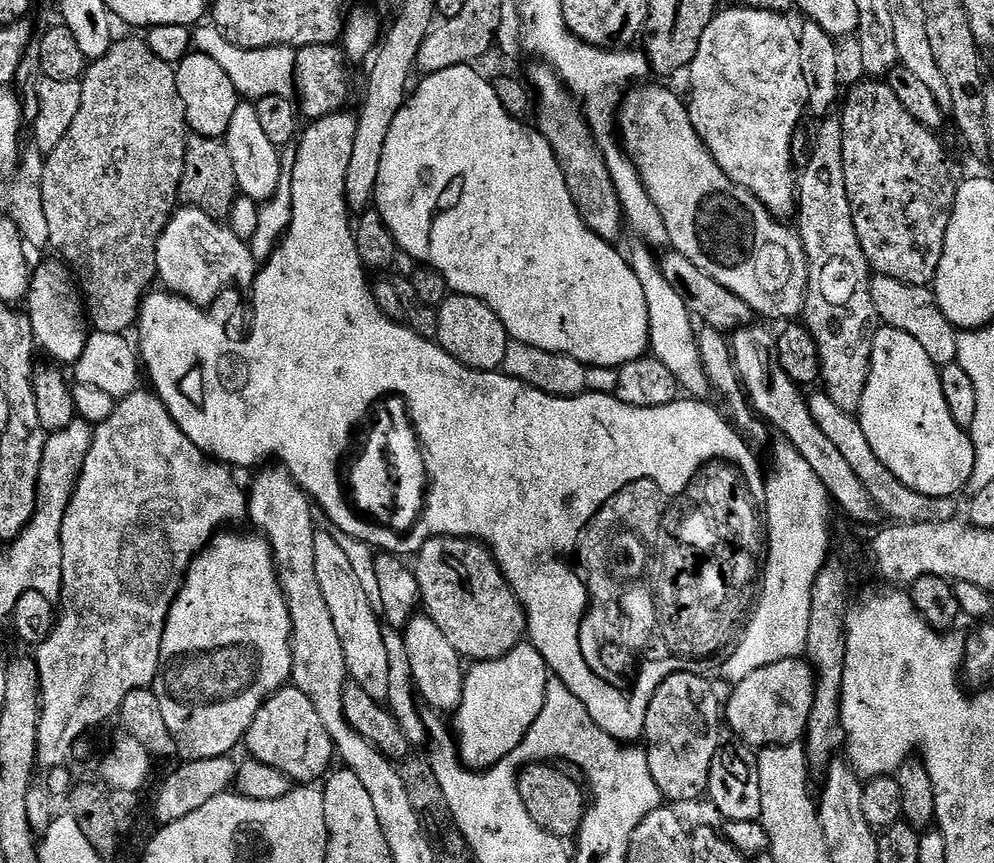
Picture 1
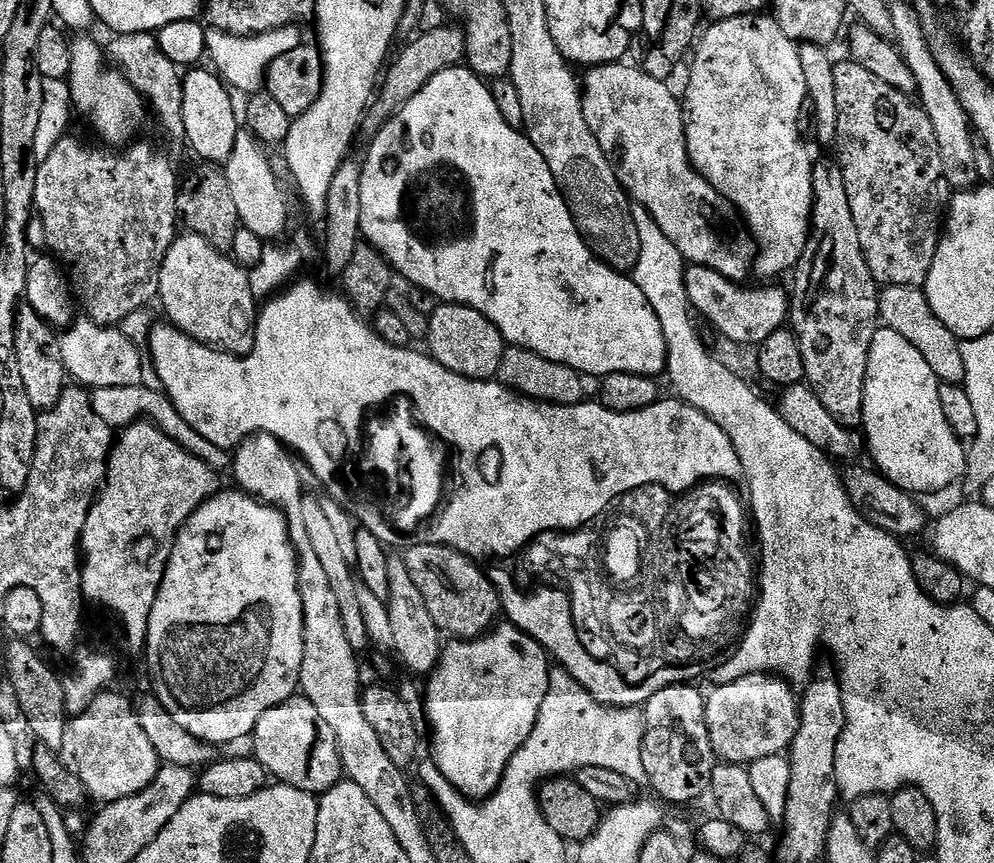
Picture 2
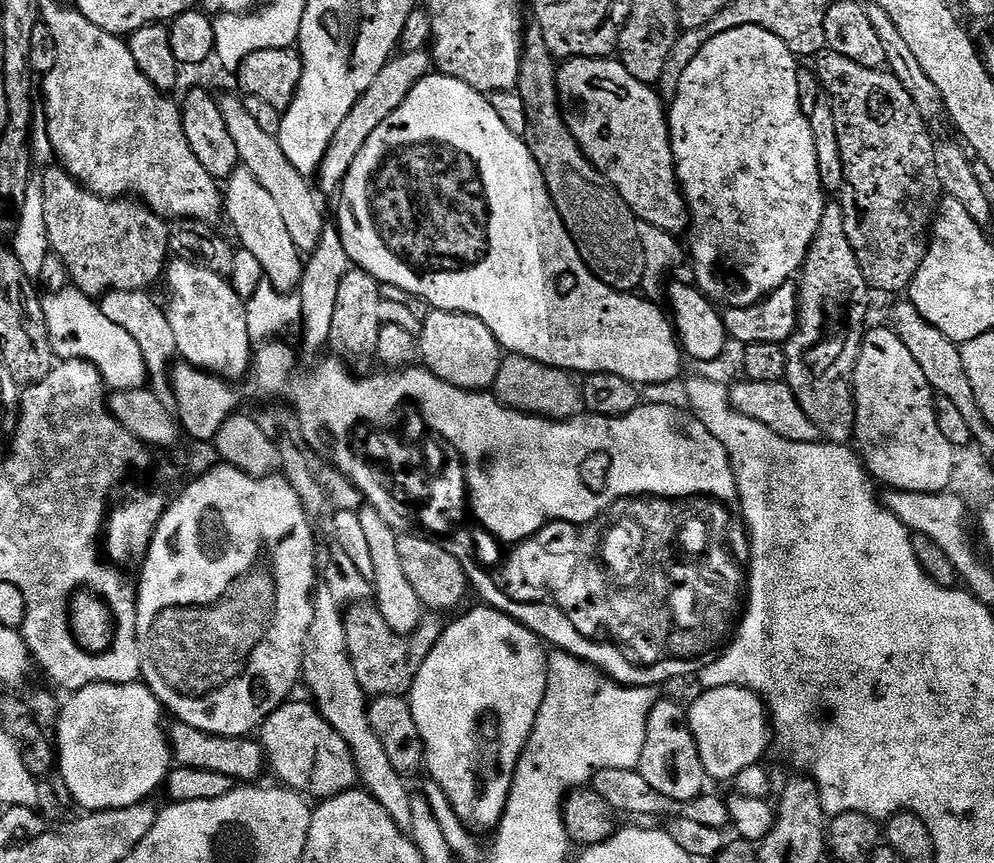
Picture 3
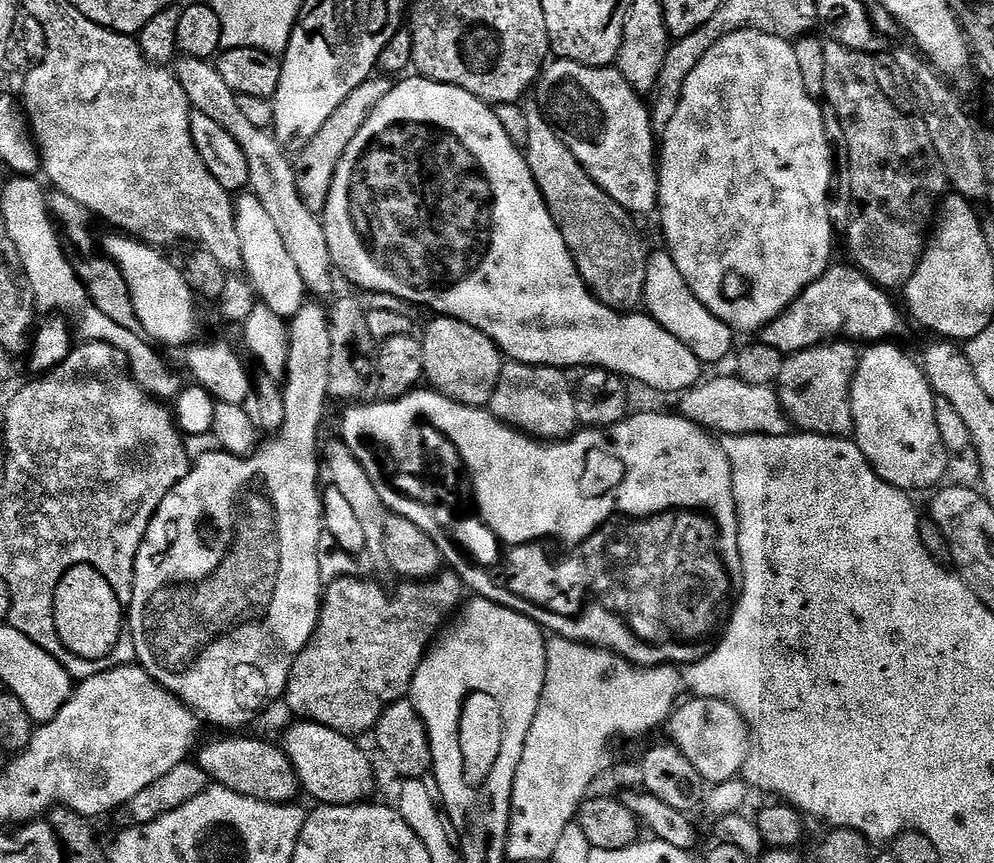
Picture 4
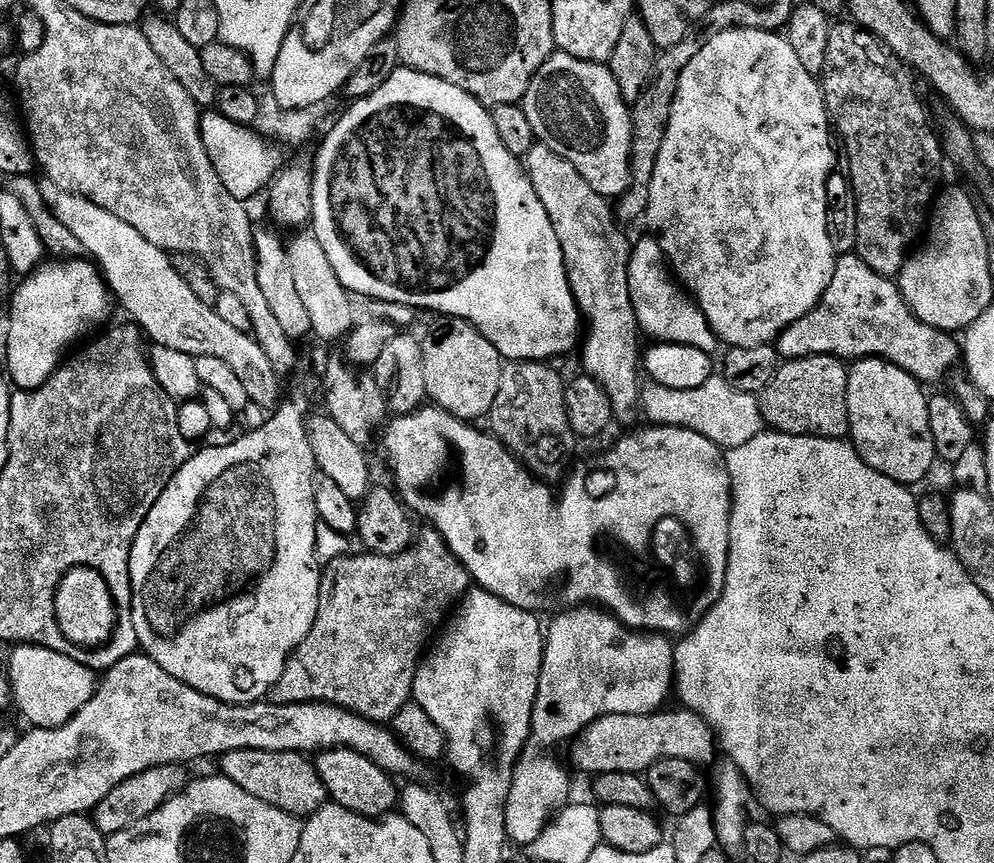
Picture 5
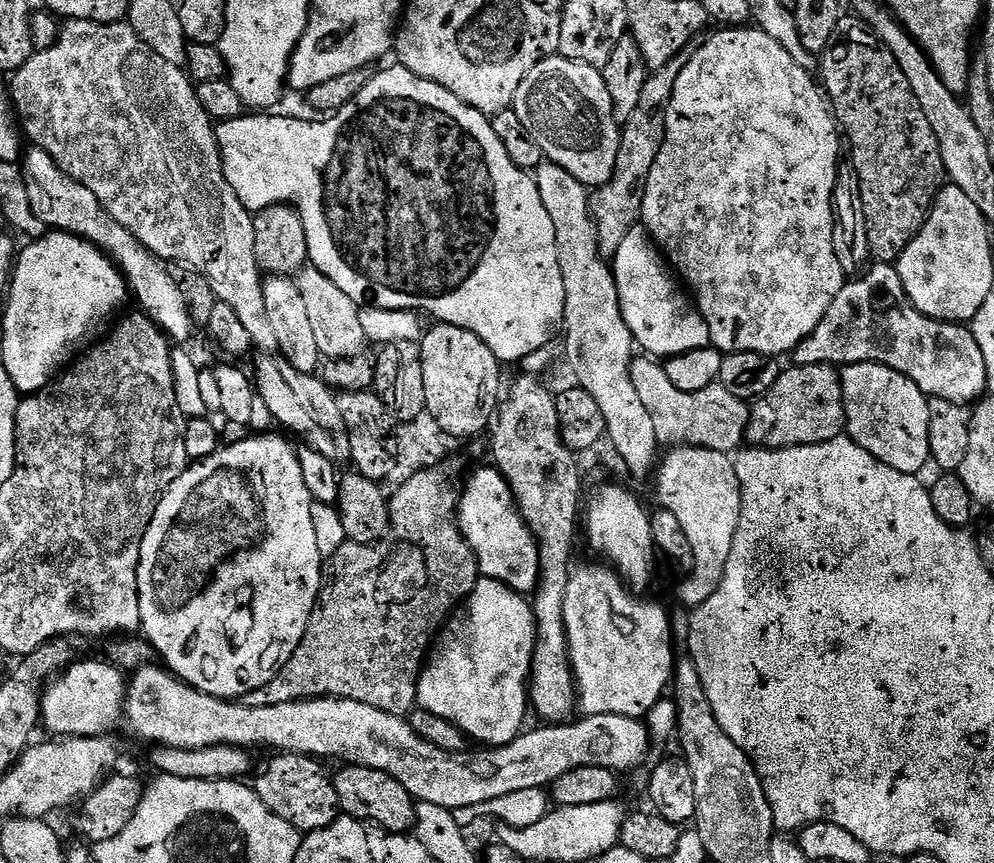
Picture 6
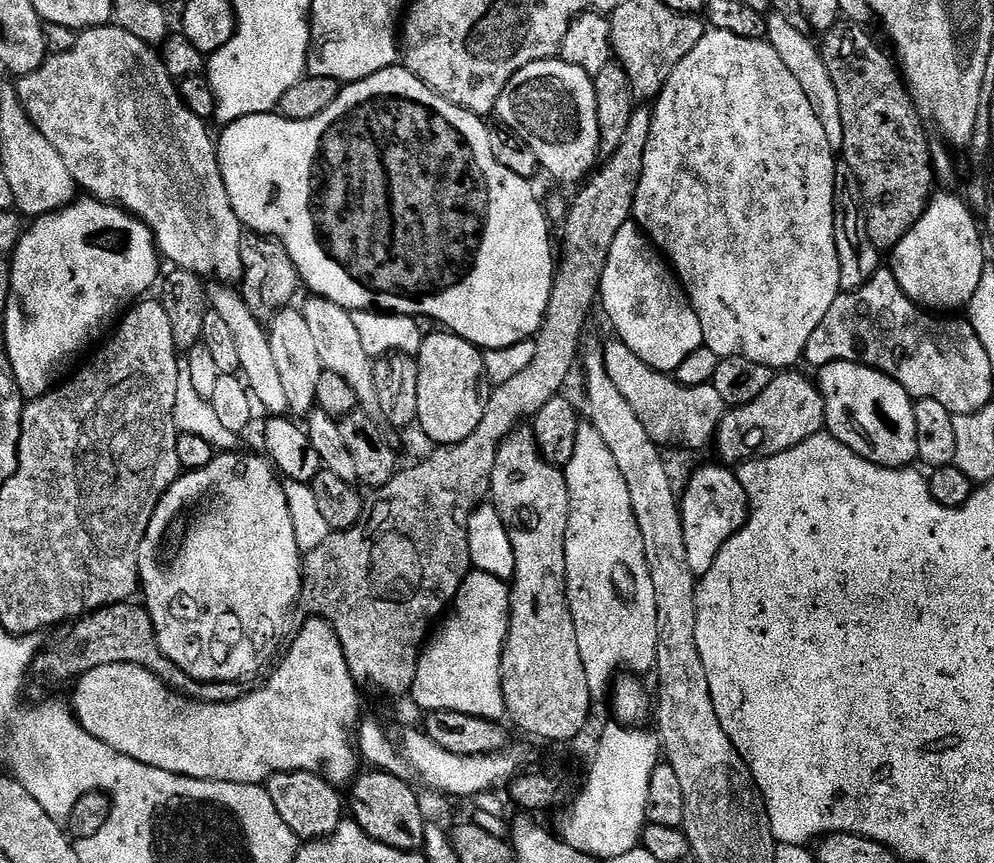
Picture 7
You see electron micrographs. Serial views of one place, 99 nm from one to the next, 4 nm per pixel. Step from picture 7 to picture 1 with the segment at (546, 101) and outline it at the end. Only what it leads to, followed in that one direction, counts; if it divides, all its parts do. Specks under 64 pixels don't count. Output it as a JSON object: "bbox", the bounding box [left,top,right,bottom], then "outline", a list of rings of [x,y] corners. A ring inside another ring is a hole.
{"bbox":[618,86,808,322],"outline":[[[648,86],[633,87],[627,93],[629,96],[625,98],[624,105],[619,105],[618,132],[622,137],[624,151],[628,153],[628,157],[634,162],[634,166],[646,186],[646,194],[650,194],[654,206],[658,206],[658,214],[662,214],[662,222],[666,222],[667,243],[672,243],[669,245],[675,251],[682,253],[686,258],[690,258],[690,262],[694,262],[694,266],[698,266],[698,270],[702,270],[702,274],[706,274],[710,278],[714,278],[714,282],[726,286],[726,290],[730,290],[730,294],[738,294],[738,298],[742,298],[742,302],[746,302],[746,306],[750,306],[757,317],[765,316],[768,320],[784,320],[780,322],[795,321],[803,313],[804,303],[806,302],[806,290],[808,289],[808,259],[806,258],[804,241],[800,239],[799,231],[793,225],[791,228],[788,222],[783,219],[773,216],[757,196],[750,194],[750,190],[735,184],[724,173],[722,166],[718,166],[718,162],[714,162],[710,150],[702,142],[702,138],[697,134],[690,122],[688,105],[683,99],[679,100],[668,88],[644,87]]]}

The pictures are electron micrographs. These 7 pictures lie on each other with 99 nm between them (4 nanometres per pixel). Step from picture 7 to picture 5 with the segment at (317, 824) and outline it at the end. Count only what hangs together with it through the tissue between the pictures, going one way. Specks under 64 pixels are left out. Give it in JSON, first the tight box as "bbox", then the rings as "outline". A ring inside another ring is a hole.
{"bbox":[219,750,329,818],"outline":[[[234,750],[219,757],[219,771],[230,778],[246,794],[254,794],[262,802],[297,818],[313,816],[329,803],[328,787],[322,782],[315,763],[303,752],[271,752],[270,750]]]}

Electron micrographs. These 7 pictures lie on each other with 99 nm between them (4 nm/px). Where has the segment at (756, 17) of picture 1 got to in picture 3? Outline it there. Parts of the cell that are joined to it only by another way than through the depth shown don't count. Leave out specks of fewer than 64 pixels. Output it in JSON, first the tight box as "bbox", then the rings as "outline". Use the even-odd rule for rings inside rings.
{"bbox":[667,26,826,308],"outline":[[[742,26],[738,30],[726,30],[726,34],[710,38],[710,42],[702,46],[698,58],[694,58],[690,66],[682,70],[678,90],[676,95],[671,97],[670,107],[667,109],[668,133],[672,139],[676,176],[680,180],[680,190],[688,202],[690,213],[692,272],[696,275],[694,284],[709,300],[719,301],[721,305],[730,308],[757,304],[774,290],[778,290],[778,286],[789,283],[803,269],[810,246],[820,232],[822,214],[826,207],[826,193],[818,174],[818,150],[814,150],[812,121],[798,102],[799,73],[797,56],[788,49],[786,42],[782,42],[782,38],[770,34],[770,30],[762,30],[758,26]]]}

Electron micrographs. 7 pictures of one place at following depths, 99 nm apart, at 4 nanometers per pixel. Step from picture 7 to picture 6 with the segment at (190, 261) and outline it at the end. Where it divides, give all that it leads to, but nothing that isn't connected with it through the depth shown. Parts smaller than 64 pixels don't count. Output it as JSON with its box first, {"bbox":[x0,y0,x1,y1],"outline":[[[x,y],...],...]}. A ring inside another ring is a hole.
{"bbox":[10,20,277,354],"outline":[[[69,20],[60,28],[60,36],[57,38],[57,44],[45,52],[35,52],[31,58],[24,63],[23,66],[12,77],[12,84],[10,83],[10,100],[14,105],[15,115],[18,117],[19,127],[22,129],[23,135],[32,139],[31,143],[35,147],[46,150],[46,154],[50,154],[50,158],[54,158],[54,162],[69,176],[72,176],[82,186],[86,186],[86,190],[90,190],[90,194],[94,194],[94,198],[98,198],[98,202],[106,211],[109,212],[116,221],[121,224],[126,230],[130,230],[134,234],[134,238],[138,238],[138,242],[142,242],[142,246],[146,246],[146,250],[150,250],[158,257],[159,260],[171,262],[173,260],[176,264],[189,264],[193,273],[199,274],[206,283],[212,288],[212,293],[216,296],[217,301],[226,306],[230,306],[230,310],[234,310],[234,314],[238,314],[238,318],[242,321],[242,326],[246,326],[246,330],[250,333],[253,345],[264,354],[272,354],[277,351],[276,335],[274,334],[274,326],[270,326],[270,318],[266,314],[266,302],[264,301],[264,285],[262,283],[262,273],[260,264],[256,261],[256,220],[253,213],[242,206],[242,202],[238,198],[238,194],[234,194],[234,190],[230,186],[230,182],[226,182],[224,177],[224,163],[220,160],[220,146],[216,143],[216,133],[214,131],[214,121],[206,114],[206,110],[200,105],[200,98],[198,95],[198,88],[190,79],[187,71],[181,65],[171,64],[166,62],[166,58],[158,58],[158,54],[154,54],[149,48],[144,47],[141,40],[134,34],[134,30],[128,27],[127,23],[121,22],[118,24],[95,24],[93,20]]]}

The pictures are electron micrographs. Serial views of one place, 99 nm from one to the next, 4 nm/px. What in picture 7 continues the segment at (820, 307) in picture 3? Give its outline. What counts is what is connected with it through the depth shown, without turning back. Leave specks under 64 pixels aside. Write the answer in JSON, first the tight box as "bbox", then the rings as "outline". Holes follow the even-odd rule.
{"bbox":[718,370,825,462],"outline":[[[784,370],[773,375],[770,386],[762,390],[754,402],[741,408],[733,408],[724,417],[718,433],[718,445],[735,462],[754,460],[774,454],[782,454],[802,442],[821,435],[825,431],[824,395],[796,370]]]}

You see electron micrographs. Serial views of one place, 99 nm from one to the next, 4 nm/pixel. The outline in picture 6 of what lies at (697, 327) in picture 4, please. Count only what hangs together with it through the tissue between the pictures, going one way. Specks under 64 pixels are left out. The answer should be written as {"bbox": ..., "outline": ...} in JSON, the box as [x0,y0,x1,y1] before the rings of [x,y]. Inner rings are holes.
{"bbox":[610,228,711,358],"outline":[[[631,228],[616,248],[610,263],[618,286],[622,318],[633,341],[639,347],[641,344],[645,348],[641,349],[649,357],[671,358],[711,345],[710,330],[699,308],[686,295],[685,289],[678,283],[677,277],[670,271],[661,253],[654,247],[654,241],[647,228]]]}

